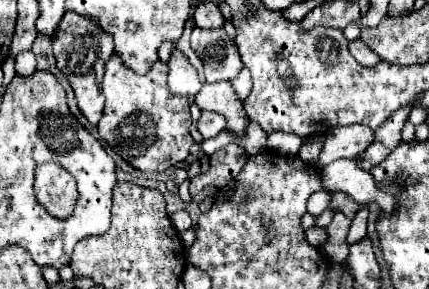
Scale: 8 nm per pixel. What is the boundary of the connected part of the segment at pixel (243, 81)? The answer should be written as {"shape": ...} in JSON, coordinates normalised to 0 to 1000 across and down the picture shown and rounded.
{"shape":[[[569,235],[569,242],[559,249],[559,263],[541,277],[541,298],[545,298],[545,311],[555,318],[559,346],[569,353],[569,346],[578,339],[583,311],[587,311],[587,270],[583,270],[583,249],[578,249],[578,235]]]}

